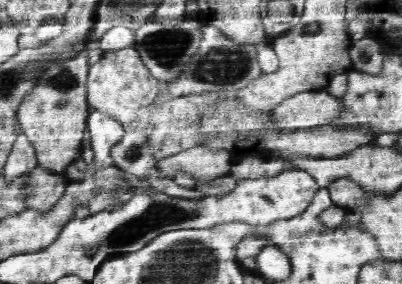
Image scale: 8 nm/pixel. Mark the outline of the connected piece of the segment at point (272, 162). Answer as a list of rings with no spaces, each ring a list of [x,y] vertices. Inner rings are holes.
[[[244,157],[230,167],[230,173],[235,180],[258,179],[260,177],[273,178],[284,170],[295,168],[295,165],[285,163],[281,158]]]

